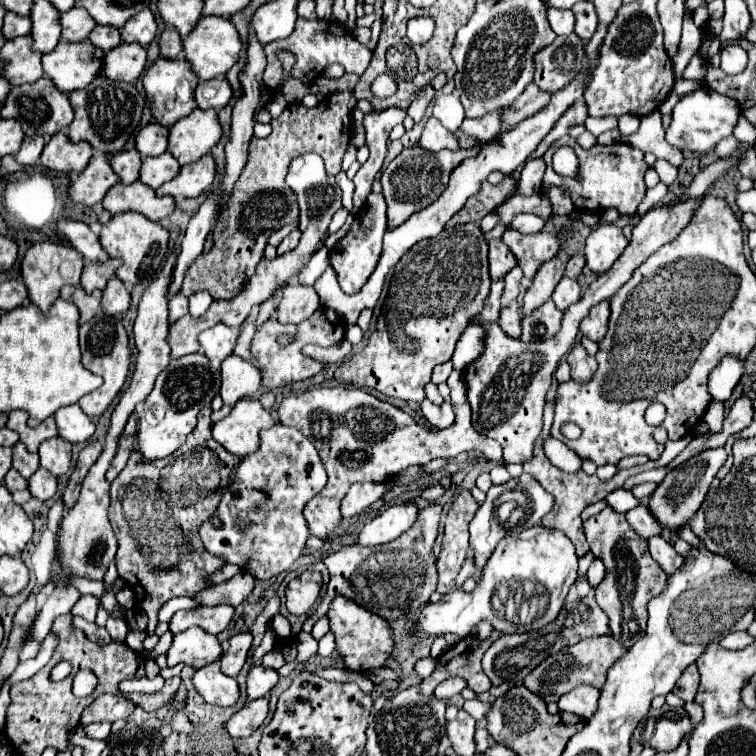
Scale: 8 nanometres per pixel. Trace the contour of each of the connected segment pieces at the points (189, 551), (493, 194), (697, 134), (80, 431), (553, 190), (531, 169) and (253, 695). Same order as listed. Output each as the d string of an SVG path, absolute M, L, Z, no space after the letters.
M210 407L200 409L196 429L186 437L182 447L178 447L172 455L168 455L164 459L144 461L142 455L134 449L126 467L112 481L110 523L118 537L118 553L116 553L118 575L134 591L138 609L148 615L148 629L146 629L148 635L152 635L154 627L158 625L156 613L158 613L160 605L164 605L168 599L180 597L180 595L194 597L196 591L202 591L206 587L204 575L210 575L224 565L222 559L216 559L214 555L208 555L208 551L204 551L200 537L198 537L198 529L200 529L200 523L210 519L210 509L214 509L214 505L218 503L224 487L228 487L228 483L232 483L234 471L236 471L240 459L236 455L230 455L220 443L216 443L212 439L210 413L212 413Z
M504 175L504 181L500 185L490 185L488 181L484 181L480 185L480 191L466 201L466 207L460 209L446 223L446 229L460 225L460 223L468 223L468 221L480 221L486 213L490 213L494 207L498 207L504 201L504 197L508 193L512 193L514 189L516 189L516 183L512 181L510 175Z
M700 87L698 91L682 97L680 103L674 107L672 123L666 129L666 141L680 151L706 153L706 151L714 149L720 139L732 135L740 113L742 113L742 109L734 99L720 95L708 87Z
M66 405L54 413L58 435L70 443L88 441L94 435L94 423L80 409L80 405Z
M550 187L542 194L550 200L555 215L569 215L575 210L570 198L566 197L557 187Z
M543 158L527 162L520 175L518 190L523 195L530 196L540 190L546 165Z
M262 665L252 667L248 673L248 701L266 697L276 683L278 683L278 671L266 669Z

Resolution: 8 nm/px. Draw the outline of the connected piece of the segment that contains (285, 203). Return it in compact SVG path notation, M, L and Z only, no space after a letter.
M352 91L330 93L316 107L292 103L280 117L270 121L272 133L266 139L252 137L244 171L234 183L232 195L212 227L214 245L208 253L202 253L184 275L180 291L186 297L206 289L214 299L232 299L244 289L244 283L254 275L254 269L264 255L268 237L298 219L296 193L292 193L284 181L290 161L300 153L318 153L326 163L326 173L336 175L350 143L352 109L356 103Z

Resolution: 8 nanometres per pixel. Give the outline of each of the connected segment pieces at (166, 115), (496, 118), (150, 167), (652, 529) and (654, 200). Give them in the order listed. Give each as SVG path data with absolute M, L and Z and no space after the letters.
M164 57L156 59L142 77L142 85L144 85L146 97L150 101L150 109L152 109L154 119L160 125L170 127L178 119L186 117L196 107L196 103L192 103L192 91L196 89L196 83L198 83L198 79L196 79L196 75L192 75L188 61L184 57L180 57L180 59L164 59Z
M496 109L480 119L464 119L460 131L476 141L488 141L496 131L500 131L500 111L504 109Z
M162 153L158 157L144 157L142 159L142 169L140 169L140 181L152 189L160 187L160 183L166 183L180 171L180 165L176 163L172 153Z
M642 499L638 507L634 507L634 509L628 511L628 513L626 513L626 519L628 519L628 523L632 525L632 529L634 529L640 537L644 537L644 539L662 533L660 523L658 523L658 521L654 519L654 515L648 511L648 499Z
M658 183L656 187L648 189L646 195L644 195L644 199L642 199L642 203L638 205L638 215L644 215L644 213L650 211L654 205L658 205L658 203L664 199L666 193L668 193L668 185L664 185L664 183Z

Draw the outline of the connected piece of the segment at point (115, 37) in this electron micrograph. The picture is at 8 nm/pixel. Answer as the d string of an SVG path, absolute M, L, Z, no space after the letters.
M96 25L96 29L92 29L92 33L88 35L90 43L96 45L102 51L108 51L112 47L116 47L120 43L120 31L116 27L108 27L108 25Z

